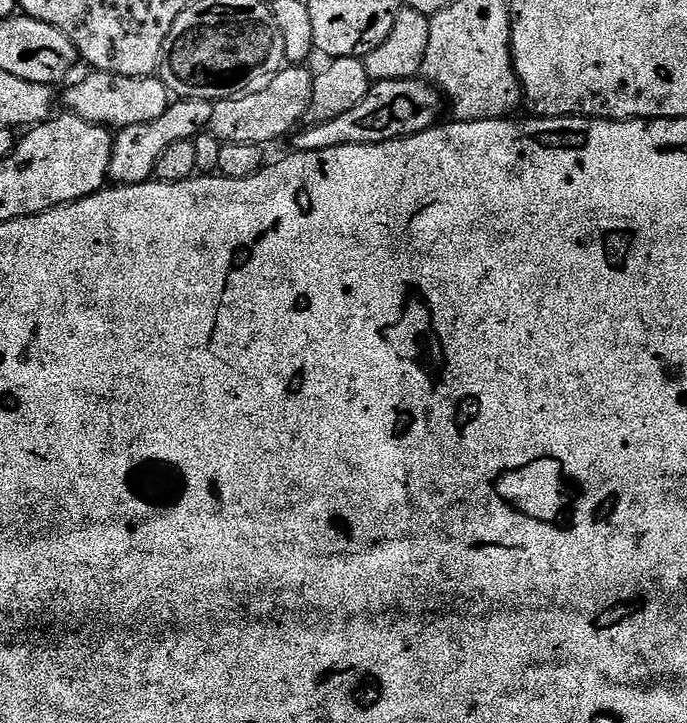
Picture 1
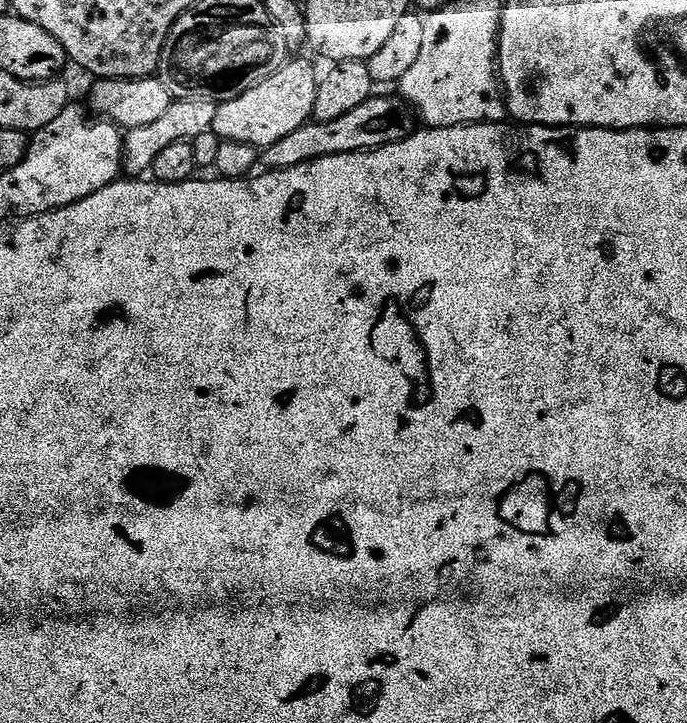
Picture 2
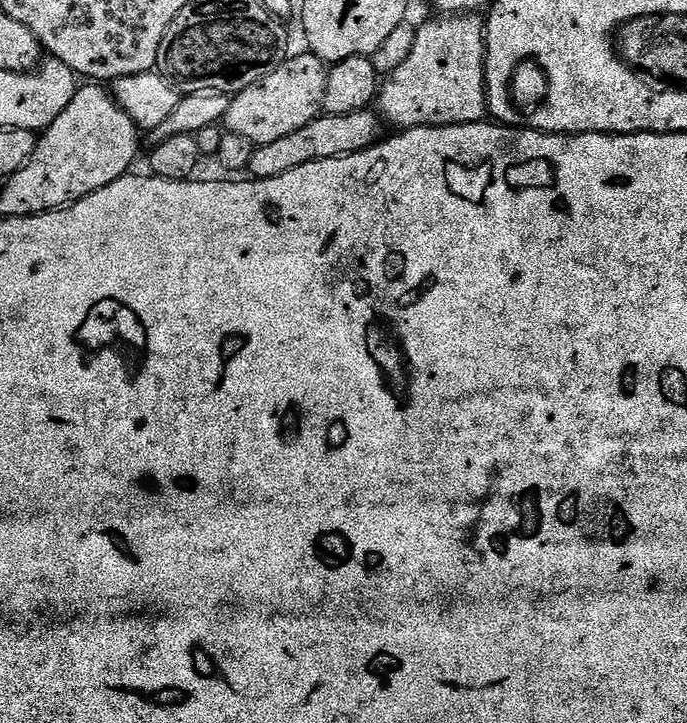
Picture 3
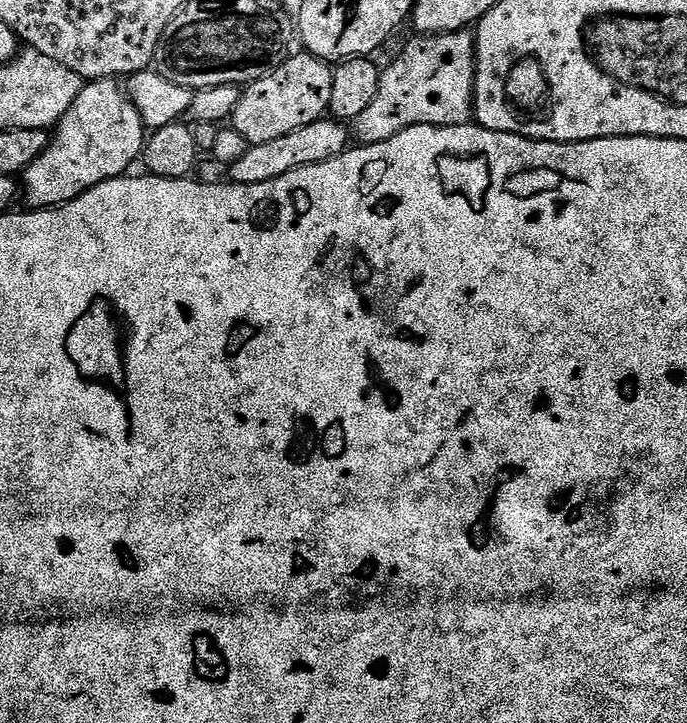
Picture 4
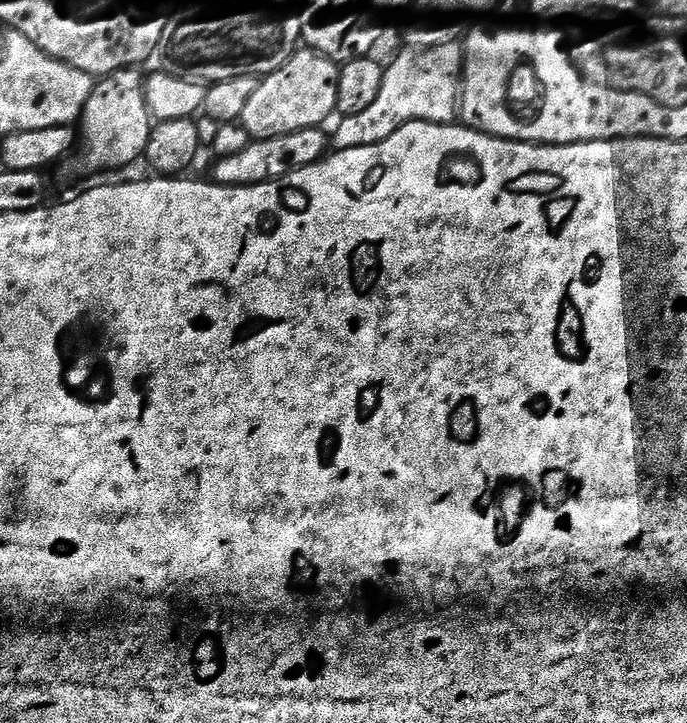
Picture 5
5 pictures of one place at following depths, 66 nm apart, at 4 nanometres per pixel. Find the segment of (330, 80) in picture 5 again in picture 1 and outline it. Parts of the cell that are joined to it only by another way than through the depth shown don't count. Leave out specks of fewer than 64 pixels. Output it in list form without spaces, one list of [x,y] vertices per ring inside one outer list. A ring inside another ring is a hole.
[[[285,66],[272,79],[268,88],[251,92],[248,96],[237,96],[234,100],[215,101],[212,105],[210,131],[222,142],[269,146],[275,140],[282,139],[288,131],[291,133],[297,127],[295,124],[307,117],[313,90],[313,69],[308,69],[308,66]]]

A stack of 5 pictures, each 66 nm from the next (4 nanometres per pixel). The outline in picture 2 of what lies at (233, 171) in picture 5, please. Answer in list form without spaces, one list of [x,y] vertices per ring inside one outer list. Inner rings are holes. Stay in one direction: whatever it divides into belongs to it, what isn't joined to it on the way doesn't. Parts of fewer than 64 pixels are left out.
[[[376,94],[371,100],[362,102],[362,106],[350,110],[350,114],[342,114],[342,118],[334,118],[334,122],[309,122],[302,125],[298,130],[294,130],[294,134],[286,134],[286,138],[274,142],[274,146],[263,149],[262,164],[265,164],[263,167],[268,170],[293,168],[316,160],[319,156],[337,156],[343,152],[366,152],[373,148],[381,148],[384,144],[405,140],[413,131],[413,117],[411,115],[408,117],[404,113],[405,105],[399,99],[396,100]]]

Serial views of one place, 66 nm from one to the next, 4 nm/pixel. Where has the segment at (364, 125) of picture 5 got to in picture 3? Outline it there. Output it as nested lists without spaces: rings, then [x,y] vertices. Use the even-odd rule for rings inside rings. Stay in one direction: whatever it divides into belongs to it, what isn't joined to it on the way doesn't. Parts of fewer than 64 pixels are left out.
[[[448,14],[440,19],[444,20],[432,20],[416,28],[410,58],[406,58],[378,89],[379,115],[387,123],[389,120],[393,129],[478,124],[489,115],[484,77],[485,21],[476,14]]]

